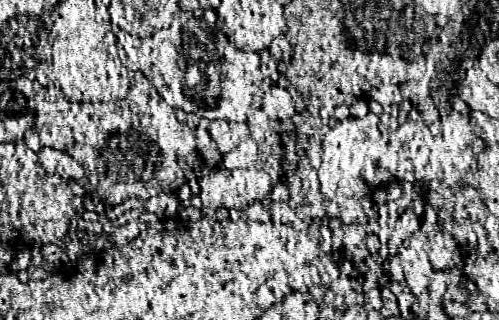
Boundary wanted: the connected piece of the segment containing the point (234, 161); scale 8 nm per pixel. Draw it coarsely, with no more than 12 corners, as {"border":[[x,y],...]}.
{"border":[[244,138],[228,154],[222,166],[228,170],[250,168],[258,142]]}

